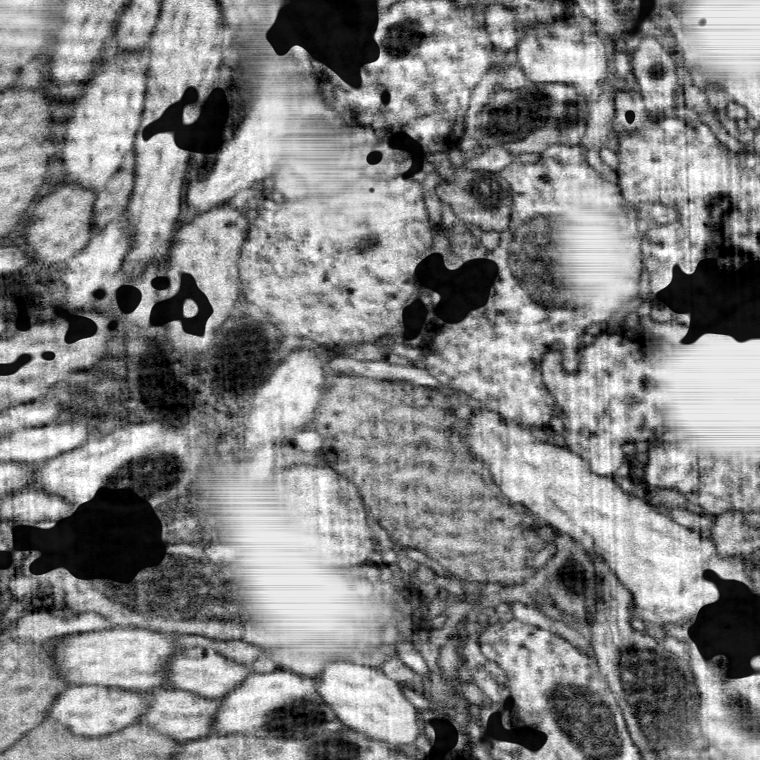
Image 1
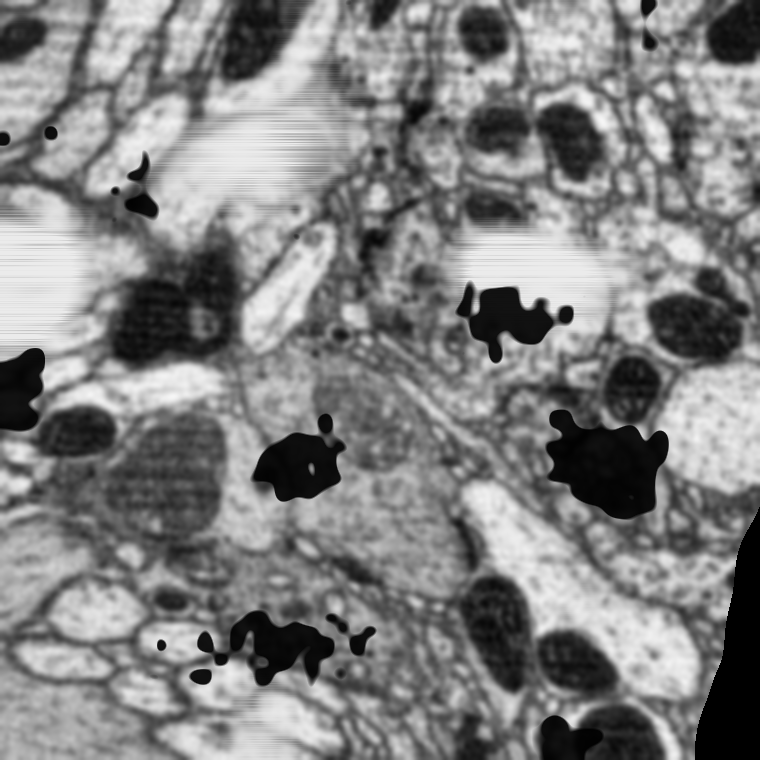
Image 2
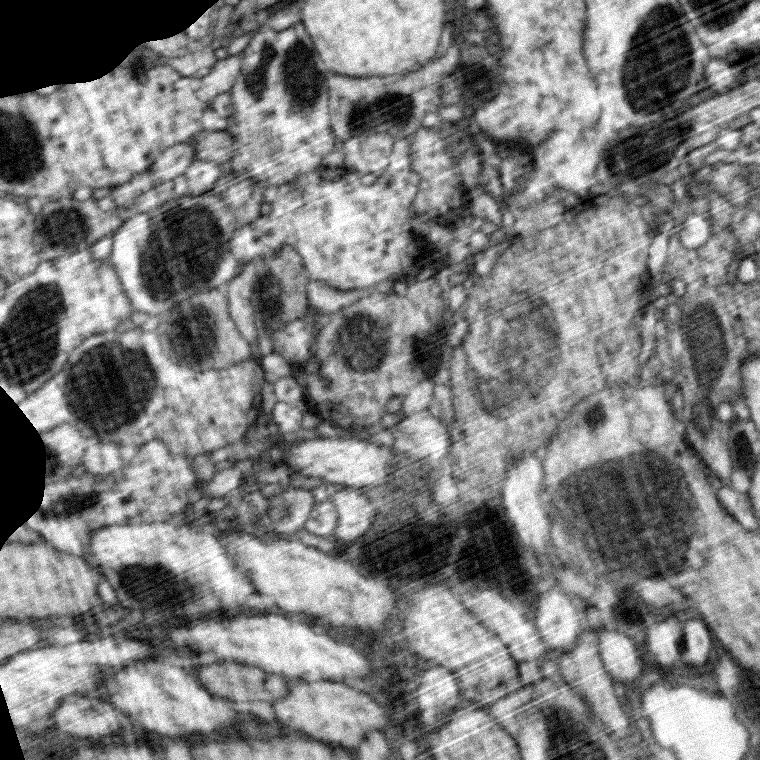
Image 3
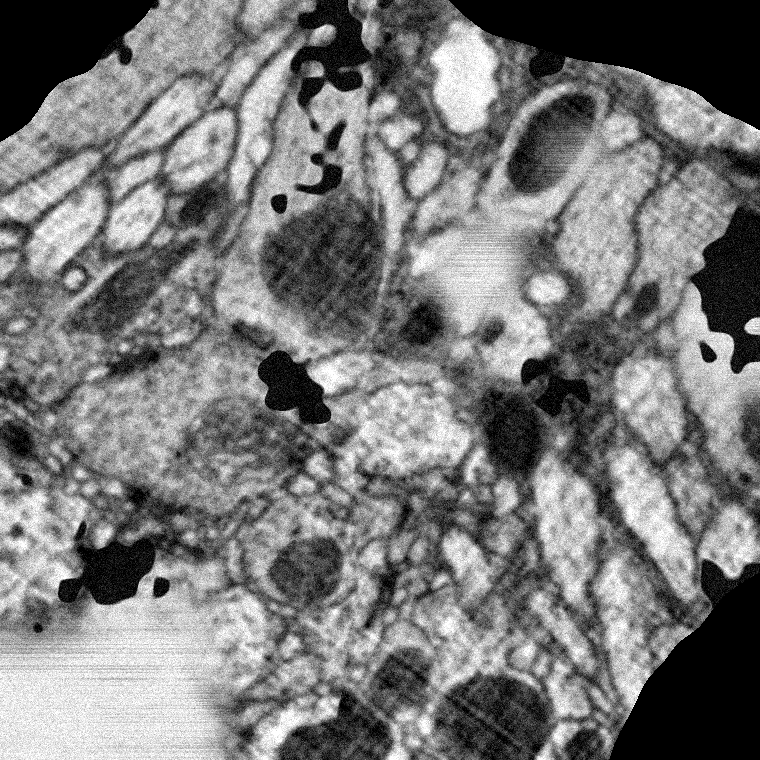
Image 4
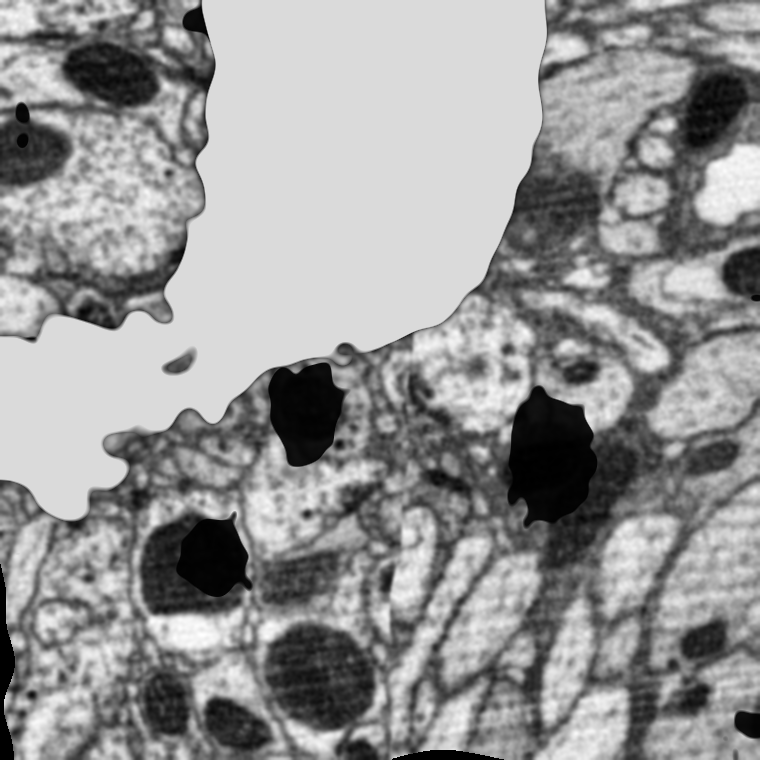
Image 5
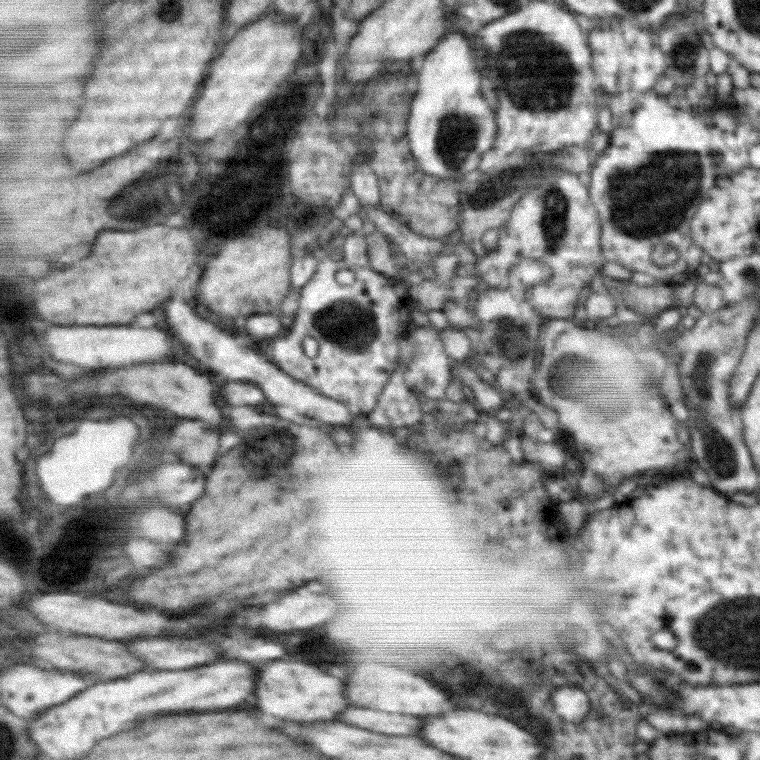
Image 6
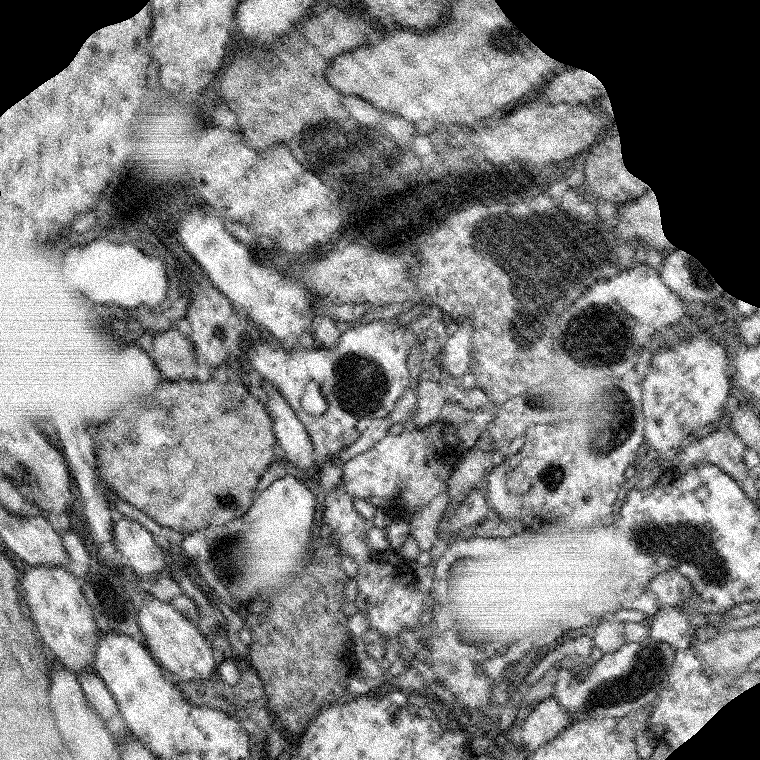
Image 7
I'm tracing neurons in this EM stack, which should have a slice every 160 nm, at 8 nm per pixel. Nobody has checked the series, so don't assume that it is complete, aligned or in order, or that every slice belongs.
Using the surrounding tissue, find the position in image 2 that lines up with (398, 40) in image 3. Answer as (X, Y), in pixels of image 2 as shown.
(695, 433)

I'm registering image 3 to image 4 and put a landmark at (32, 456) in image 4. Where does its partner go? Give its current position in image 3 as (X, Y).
(611, 161)

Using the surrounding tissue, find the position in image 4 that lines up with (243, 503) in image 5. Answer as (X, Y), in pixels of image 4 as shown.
(313, 692)

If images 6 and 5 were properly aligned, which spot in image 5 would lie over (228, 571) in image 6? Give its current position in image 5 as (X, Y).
(563, 112)

